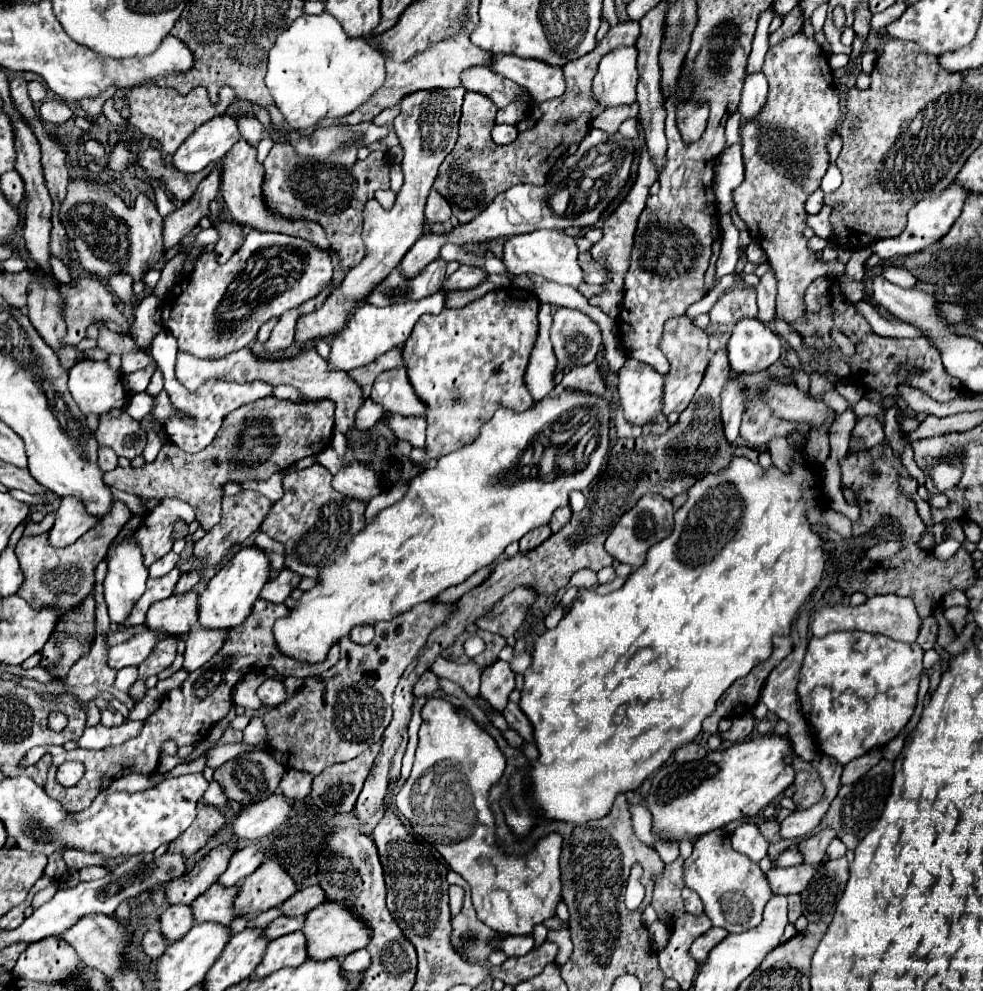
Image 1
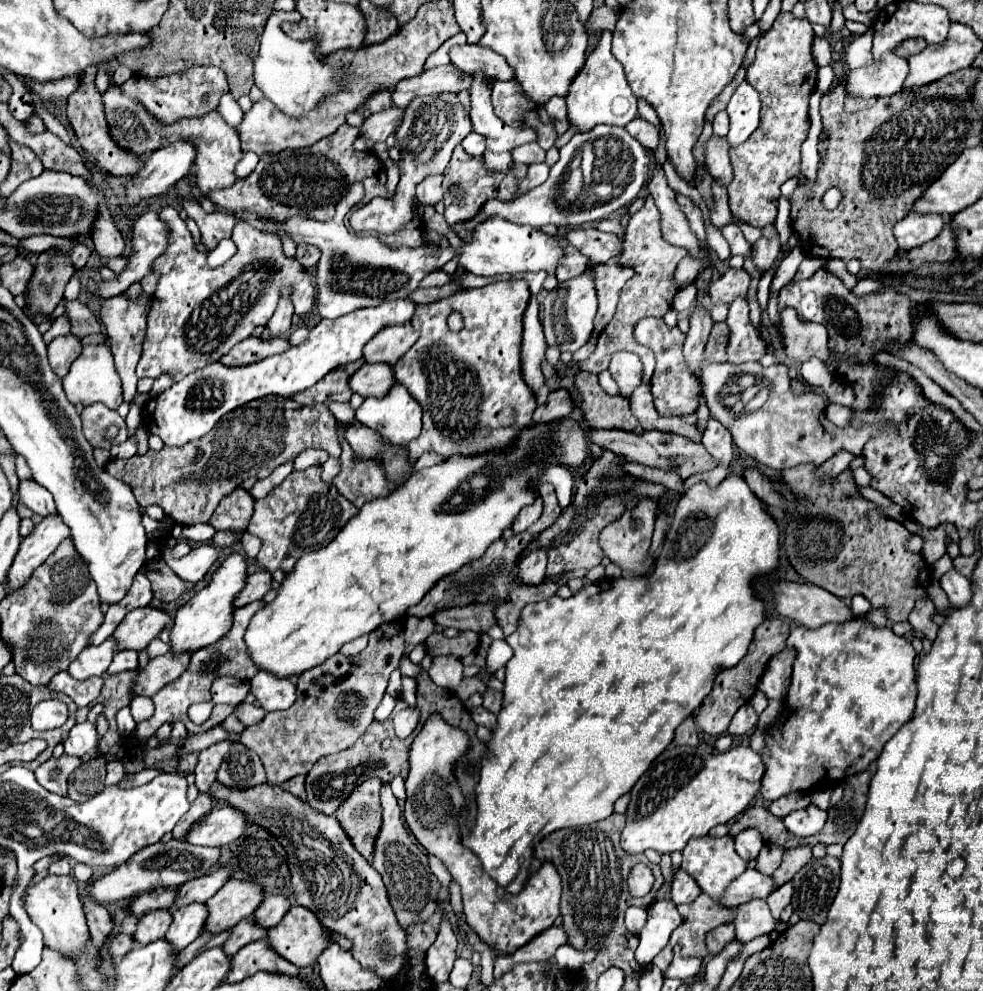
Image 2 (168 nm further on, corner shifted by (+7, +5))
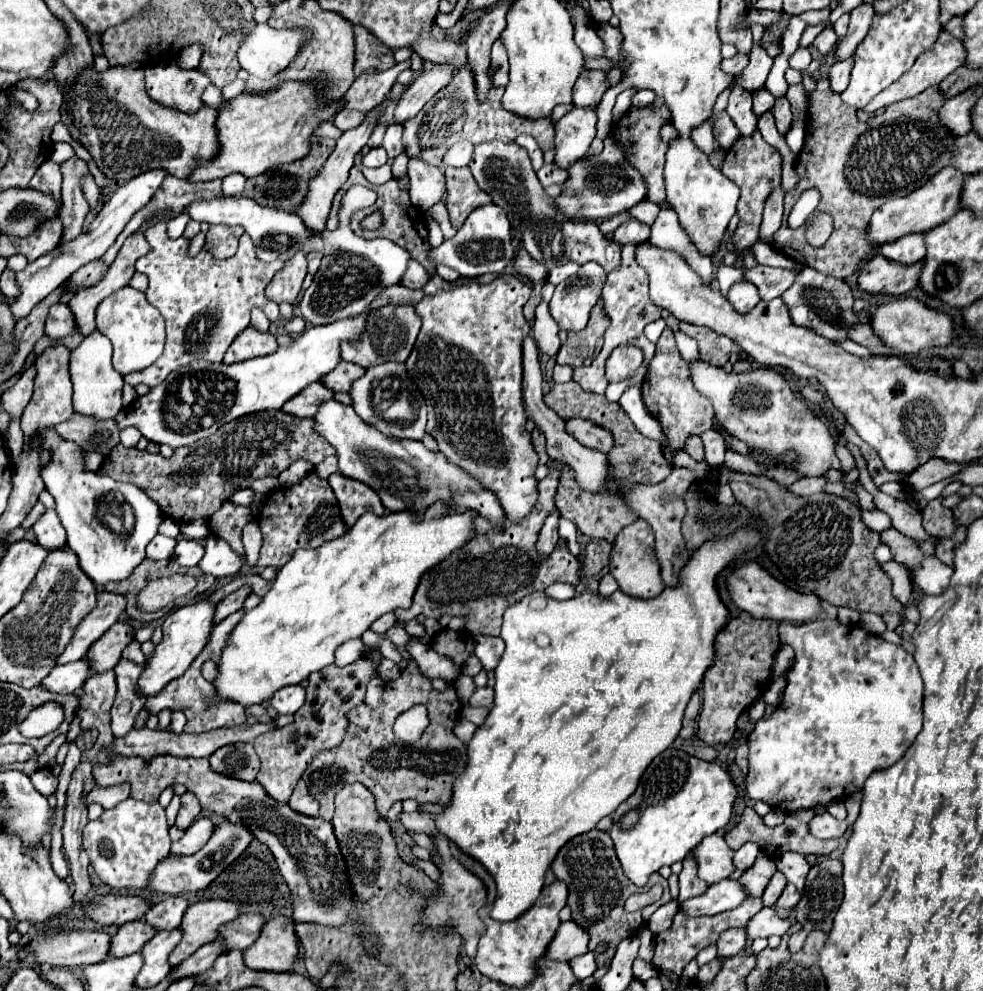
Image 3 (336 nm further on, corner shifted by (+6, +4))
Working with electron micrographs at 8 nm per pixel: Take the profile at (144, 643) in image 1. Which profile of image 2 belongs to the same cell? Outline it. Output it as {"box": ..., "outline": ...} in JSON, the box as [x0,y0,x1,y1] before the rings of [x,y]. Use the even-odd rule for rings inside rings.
{"box":[67,639,115,681],"outline":[[[107,639],[99,647],[87,647],[69,665],[67,673],[77,681],[85,681],[89,677],[101,677],[101,675],[105,675],[107,667],[111,665],[113,653],[115,653],[115,641],[113,639]]]}

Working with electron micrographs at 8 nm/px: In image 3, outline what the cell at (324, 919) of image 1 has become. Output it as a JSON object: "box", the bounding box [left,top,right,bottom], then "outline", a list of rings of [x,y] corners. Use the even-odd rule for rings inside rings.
{"box":[244,916,298,970],"outline":[[[276,916],[266,922],[260,938],[244,950],[246,966],[254,970],[292,970],[298,958],[298,942],[294,932],[294,920],[286,916]]]}

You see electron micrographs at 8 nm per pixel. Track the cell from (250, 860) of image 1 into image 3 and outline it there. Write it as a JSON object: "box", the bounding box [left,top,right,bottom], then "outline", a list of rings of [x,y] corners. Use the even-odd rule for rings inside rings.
{"box":[144,896,188,930],"outline":[[[170,896],[148,910],[144,920],[152,924],[156,930],[172,930],[178,928],[184,916],[184,910],[188,908],[188,900],[182,896]]]}

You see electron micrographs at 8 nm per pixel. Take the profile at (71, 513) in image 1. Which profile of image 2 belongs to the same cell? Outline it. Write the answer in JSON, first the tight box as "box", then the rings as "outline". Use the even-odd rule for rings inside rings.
{"box":[3,517,69,597],"outline":[[[45,517],[39,525],[35,525],[35,529],[31,531],[31,535],[27,535],[21,545],[19,551],[13,559],[13,565],[7,573],[7,581],[3,583],[5,587],[5,597],[11,595],[13,591],[21,589],[31,573],[57,549],[57,545],[69,537],[69,529],[67,525],[63,525],[63,521],[59,521],[57,517]]]}

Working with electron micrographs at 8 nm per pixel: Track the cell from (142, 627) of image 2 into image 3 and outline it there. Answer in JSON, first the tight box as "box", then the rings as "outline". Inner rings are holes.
{"box":[88,622,134,672],"outline":[[[116,622],[88,652],[96,672],[106,672],[116,666],[122,658],[126,642],[134,642],[134,628],[128,622]]]}

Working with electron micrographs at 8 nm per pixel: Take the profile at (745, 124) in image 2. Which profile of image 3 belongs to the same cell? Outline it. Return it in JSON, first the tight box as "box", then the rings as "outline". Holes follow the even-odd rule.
{"box":[726,86,758,136],"outline":[[[736,86],[732,90],[726,112],[734,120],[736,128],[740,130],[740,136],[748,136],[748,134],[752,134],[756,130],[758,116],[752,110],[752,92],[750,90],[746,90],[742,86]]]}

